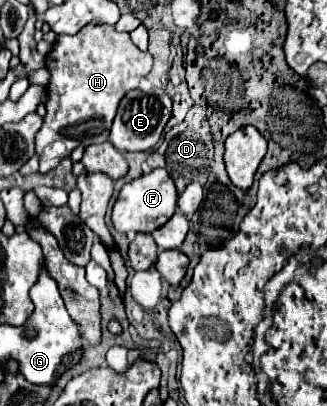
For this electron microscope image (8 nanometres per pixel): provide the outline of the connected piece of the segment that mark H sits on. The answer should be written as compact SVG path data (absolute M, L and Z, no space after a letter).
M86 25L77 35L59 35L47 55L51 81L47 85L47 115L37 133L39 173L55 169L79 145L87 147L107 141L119 101L139 85L139 79L151 71L151 65L151 53L139 51L129 33L119 33L111 25Z

